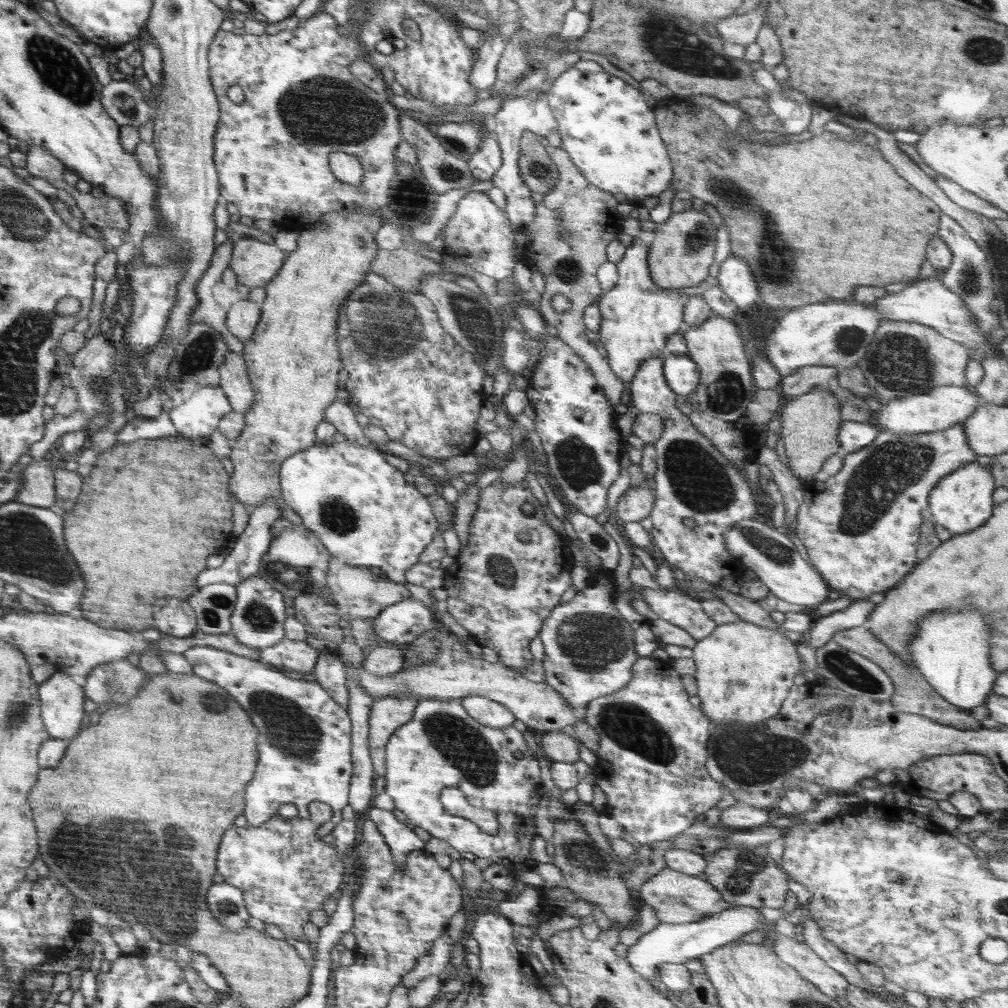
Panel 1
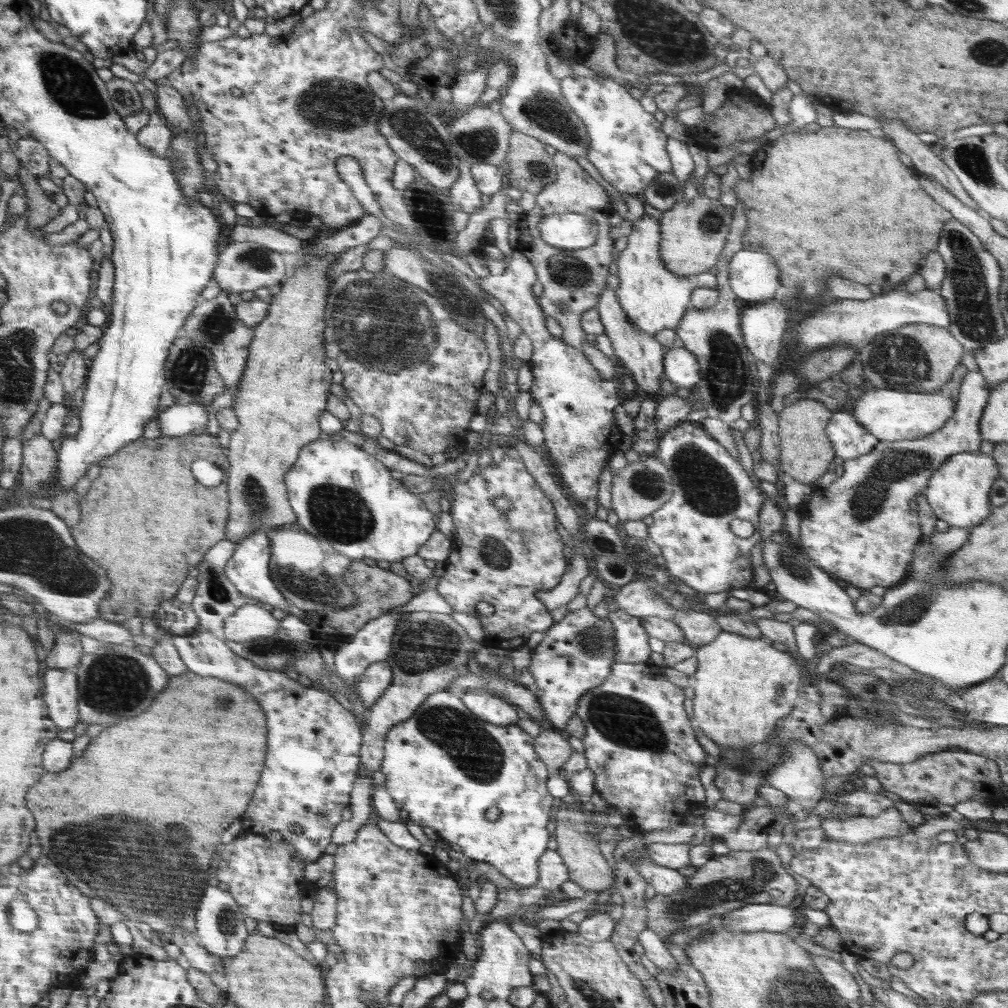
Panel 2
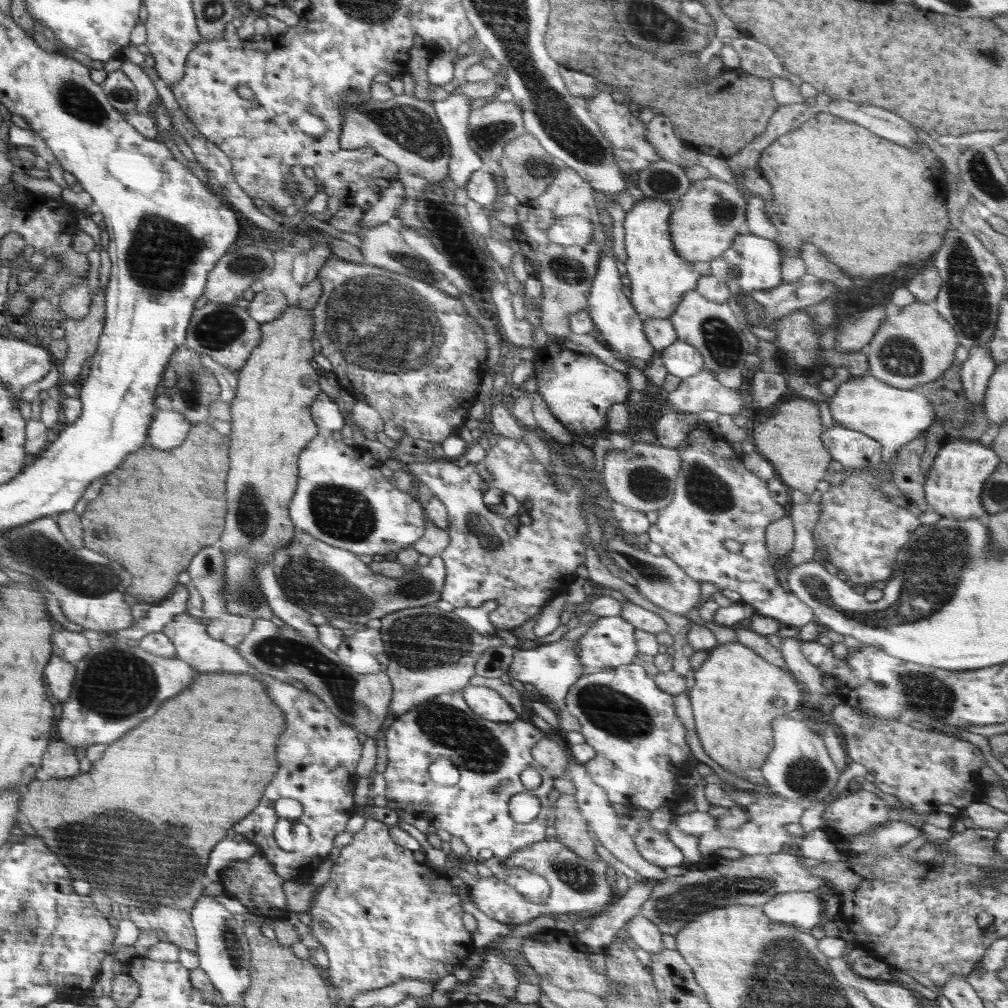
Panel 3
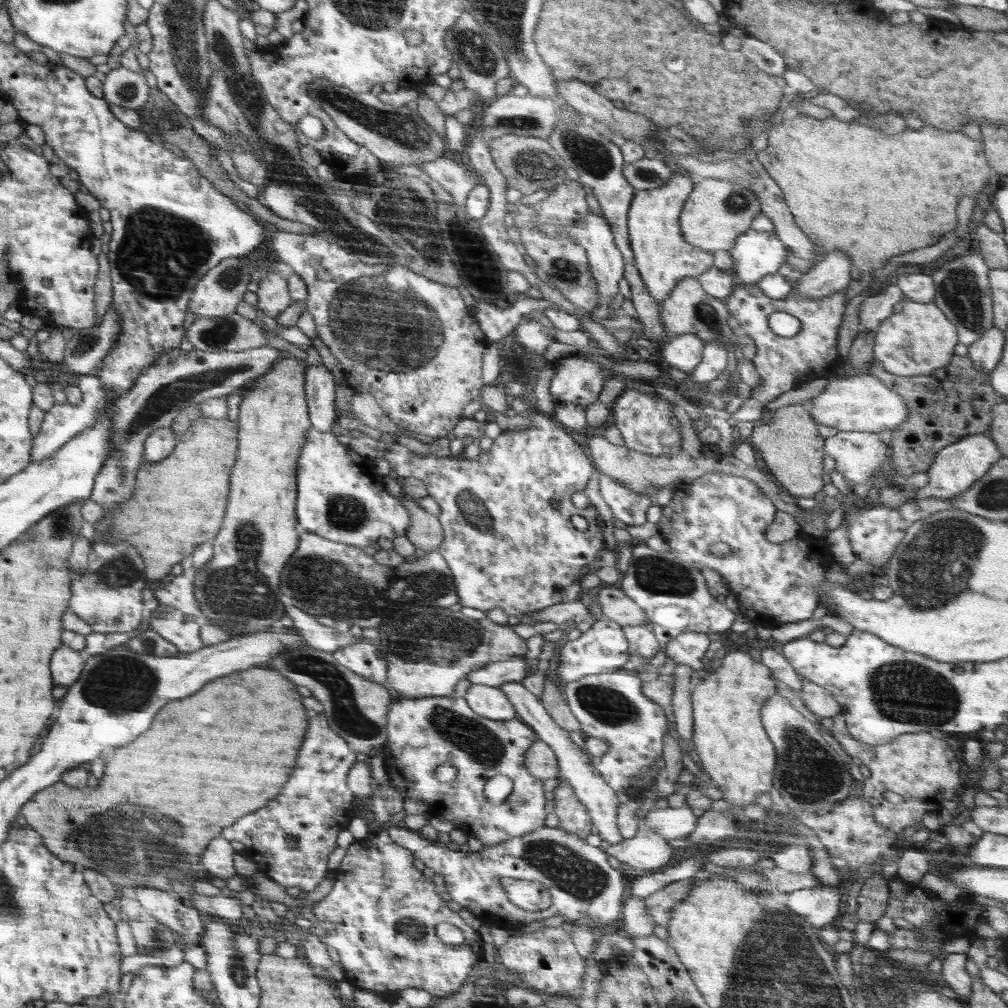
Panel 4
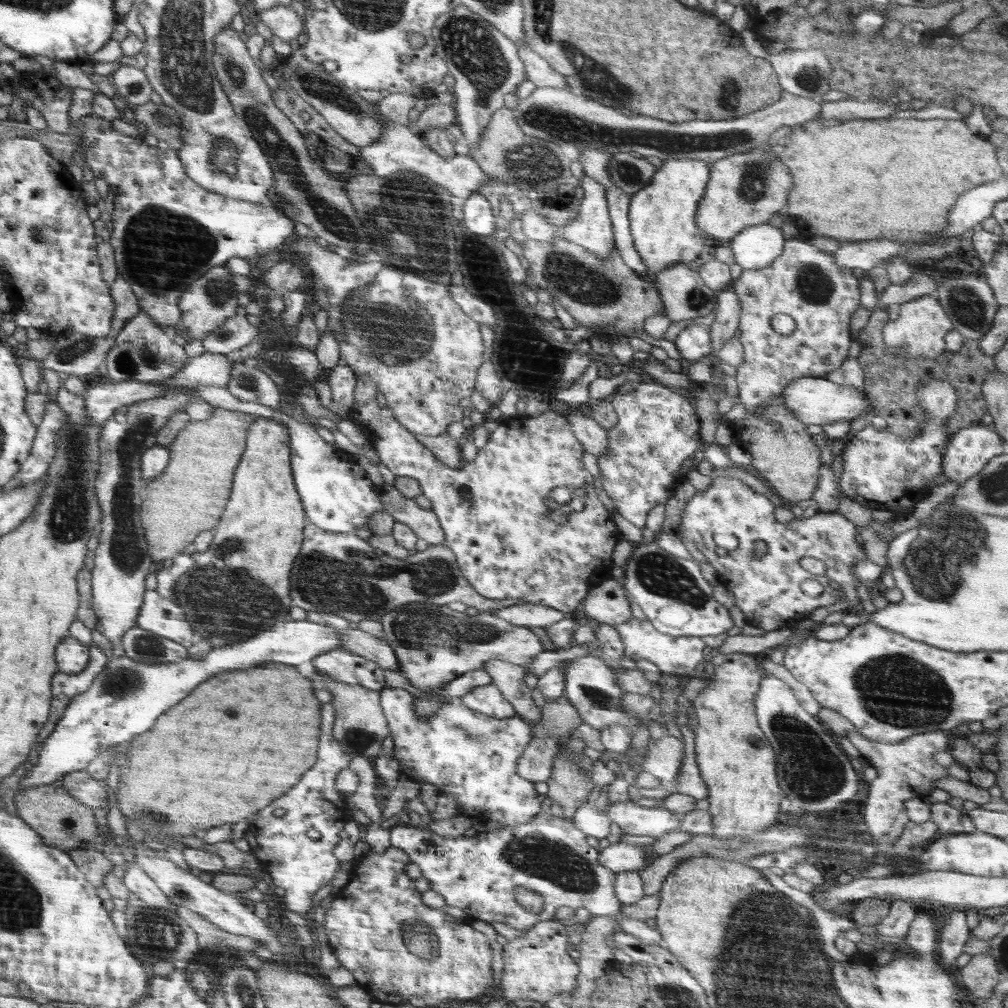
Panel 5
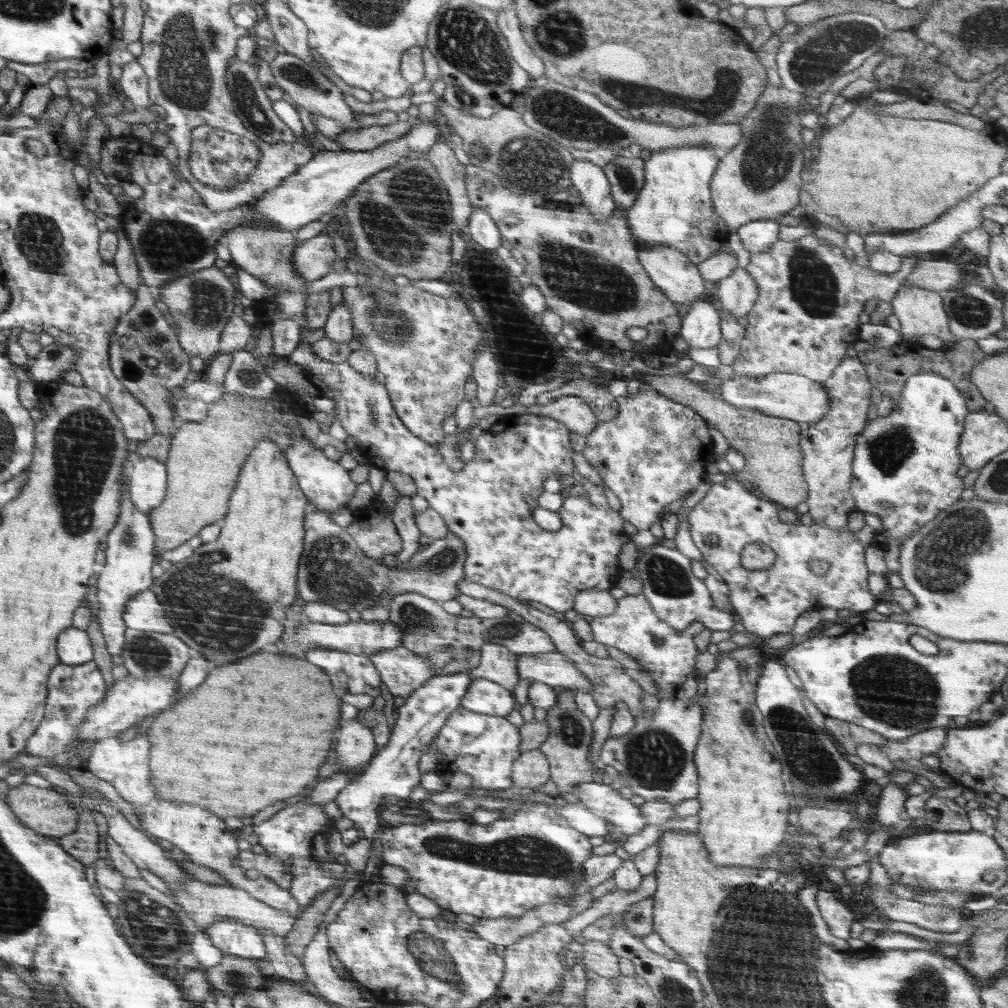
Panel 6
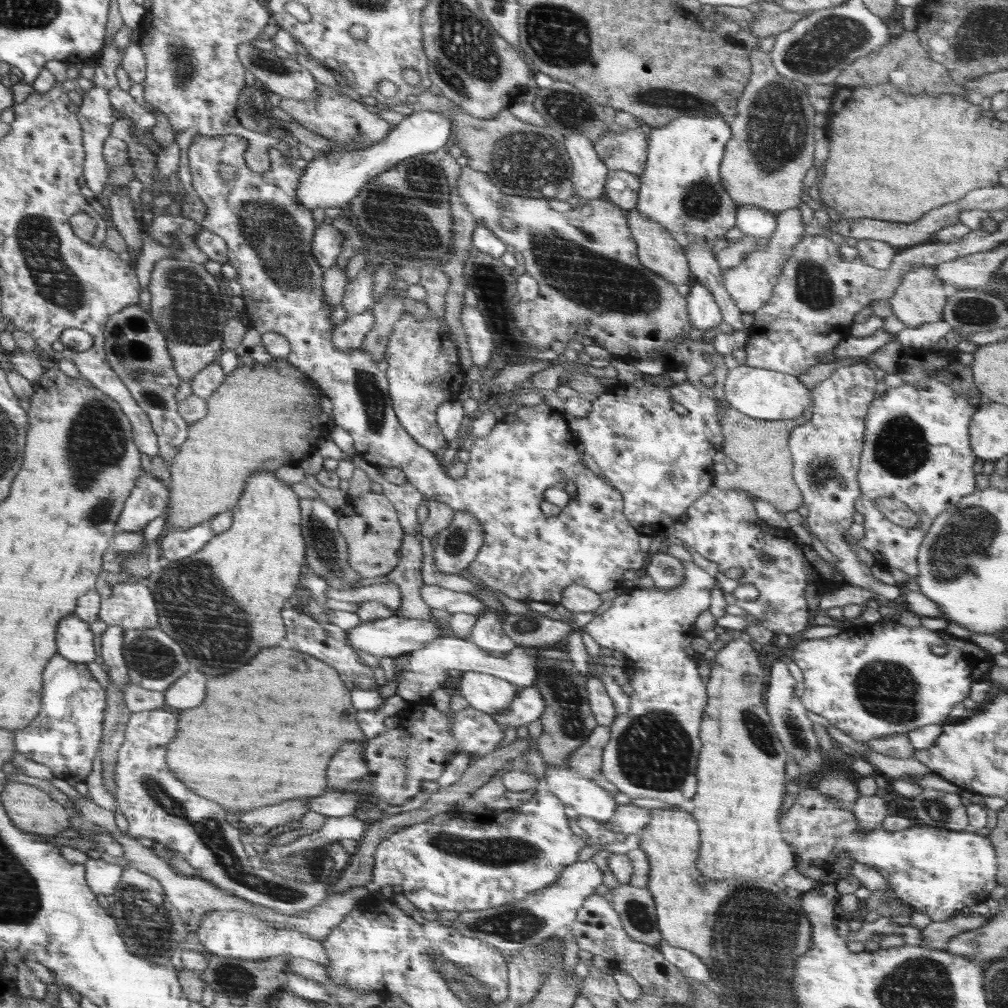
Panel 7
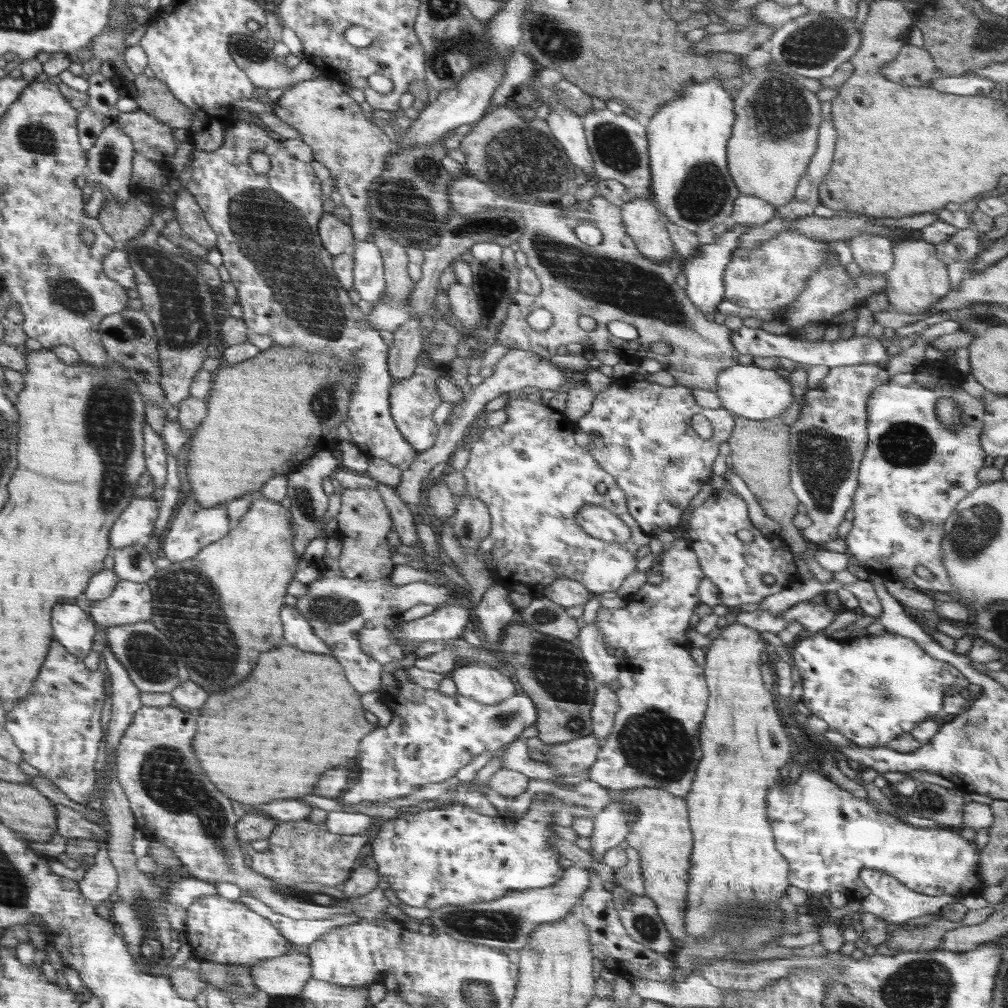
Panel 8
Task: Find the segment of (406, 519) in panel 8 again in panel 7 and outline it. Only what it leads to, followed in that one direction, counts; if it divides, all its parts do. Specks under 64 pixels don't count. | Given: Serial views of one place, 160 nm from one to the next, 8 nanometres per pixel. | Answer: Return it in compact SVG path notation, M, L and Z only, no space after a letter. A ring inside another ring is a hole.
M404 534L400 562L392 572L384 576L386 582L396 582L400 588L401 605L396 615L404 618L434 619L441 628L441 636L454 635L448 621L435 618L431 615L431 607L422 598L421 588L424 582L421 577L422 559L425 558L423 546L418 536Z

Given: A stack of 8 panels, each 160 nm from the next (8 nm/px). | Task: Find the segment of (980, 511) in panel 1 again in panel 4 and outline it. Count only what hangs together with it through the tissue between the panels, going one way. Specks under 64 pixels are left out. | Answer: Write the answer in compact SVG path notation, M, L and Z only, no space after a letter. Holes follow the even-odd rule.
M984 433L965 436L958 442L939 450L927 471L928 484L917 490L915 498L953 499L962 492L966 492L976 480L980 480L990 470L992 464L996 464L1002 458L1003 455L991 437L984 435Z

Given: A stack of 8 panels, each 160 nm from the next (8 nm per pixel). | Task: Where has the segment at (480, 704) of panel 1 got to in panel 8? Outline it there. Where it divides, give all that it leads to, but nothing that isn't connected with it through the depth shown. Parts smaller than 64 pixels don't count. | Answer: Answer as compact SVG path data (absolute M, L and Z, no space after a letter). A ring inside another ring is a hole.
M482 663L457 666L449 676L455 682L458 694L482 704L502 703L514 694L514 682L508 674L504 676L498 669Z

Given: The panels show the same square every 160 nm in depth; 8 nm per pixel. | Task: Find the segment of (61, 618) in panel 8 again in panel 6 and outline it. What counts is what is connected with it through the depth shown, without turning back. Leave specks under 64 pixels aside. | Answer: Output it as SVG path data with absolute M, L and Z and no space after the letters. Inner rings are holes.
M70 626L62 634L62 640L58 640L58 656L64 664L76 666L93 660L95 650L86 630Z

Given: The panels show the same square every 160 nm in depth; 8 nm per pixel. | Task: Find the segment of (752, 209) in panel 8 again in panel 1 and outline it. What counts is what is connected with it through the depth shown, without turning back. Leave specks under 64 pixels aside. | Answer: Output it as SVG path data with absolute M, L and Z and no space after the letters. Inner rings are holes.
M732 255L726 258L724 262L721 262L716 278L738 310L752 309L759 298L759 288L746 260Z

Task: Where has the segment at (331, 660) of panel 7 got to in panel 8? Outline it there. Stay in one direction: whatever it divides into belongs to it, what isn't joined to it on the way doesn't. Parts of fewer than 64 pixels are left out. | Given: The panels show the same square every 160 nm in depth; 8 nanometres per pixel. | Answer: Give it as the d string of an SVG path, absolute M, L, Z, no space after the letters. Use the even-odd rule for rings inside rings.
M286 605L282 608L281 618L285 623L286 644L302 648L304 652L331 655L329 646L312 632L311 624L295 606Z

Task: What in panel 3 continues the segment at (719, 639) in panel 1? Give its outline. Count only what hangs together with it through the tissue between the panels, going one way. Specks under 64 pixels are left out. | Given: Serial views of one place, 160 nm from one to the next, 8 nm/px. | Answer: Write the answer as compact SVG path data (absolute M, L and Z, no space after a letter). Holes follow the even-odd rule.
M725 643L719 644L715 648L708 650L708 655L706 660L698 667L695 671L695 684L694 686L687 690L689 695L689 699L691 702L691 707L693 710L693 717L695 720L695 730L698 736L699 741L701 742L702 748L704 752L722 766L722 768L726 768L730 774L734 774L734 776L738 776L738 778L746 779L746 771L752 768L761 768L761 766L766 762L766 759L769 757L770 751L774 746L774 739L772 733L772 724L774 724L774 720L778 717L782 717L788 712L792 712L792 710L796 710L797 708L804 705L804 697L805 691L800 683L792 676L792 673L788 671L786 668L780 668L777 665L770 664L766 662L757 652L754 652L751 648L748 648L746 645L742 643Z

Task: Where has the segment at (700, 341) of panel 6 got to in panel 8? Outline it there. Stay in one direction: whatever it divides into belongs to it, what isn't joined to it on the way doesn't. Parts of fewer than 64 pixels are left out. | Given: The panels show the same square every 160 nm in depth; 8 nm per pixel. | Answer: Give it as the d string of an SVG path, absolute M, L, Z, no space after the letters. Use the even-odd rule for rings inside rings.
M731 224L726 232L715 235L712 244L703 244L700 246L700 254L694 258L688 258L683 261L683 272L686 276L686 289L688 298L699 311L704 314L716 312L718 304L724 300L724 281L723 274L726 265L731 261L736 251L736 244L745 232L750 228L748 225Z

